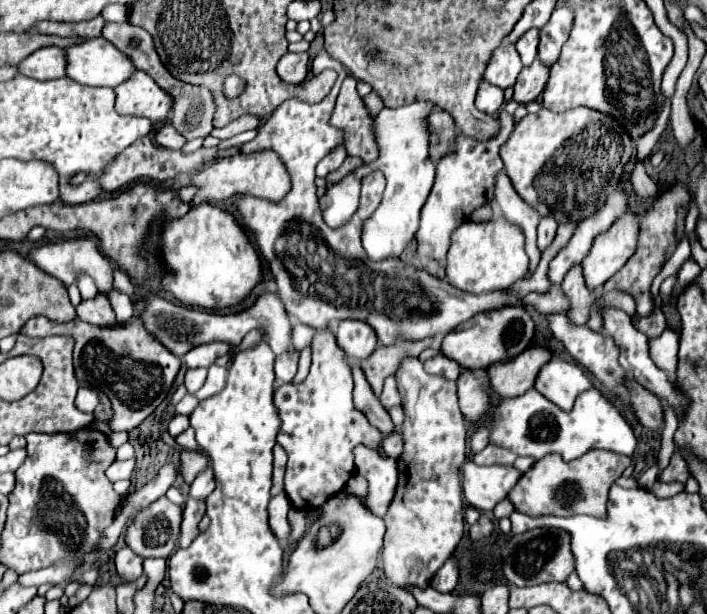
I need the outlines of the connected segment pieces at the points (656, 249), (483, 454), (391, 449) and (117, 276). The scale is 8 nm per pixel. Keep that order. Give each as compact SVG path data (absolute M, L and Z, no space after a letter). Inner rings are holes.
M677 186L673 190L667 190L665 194L661 194L653 206L643 214L643 218L639 220L639 236L637 236L637 250L635 254L627 260L627 264L615 274L611 276L611 280L607 280L605 290L623 290L627 294L631 294L635 298L637 304L637 314L639 316L649 316L654 307L654 301L651 298L650 288L653 279L663 262L673 254L677 240L673 236L675 232L675 218L677 218L677 208L685 208L689 210L689 192L683 186Z
M487 446L487 448L481 450L479 454L475 454L471 460L473 460L475 464L483 464L483 466L493 466L493 464L505 466L505 464L513 464L515 458L517 458L517 456L515 456L513 452L507 452L507 450L503 450L503 448L491 448L491 446Z
M397 430L397 432L393 432L391 436L385 436L385 438L383 438L383 442L381 442L381 448L383 448L385 456L389 456L389 458L397 458L397 456L399 456L399 452L403 450L403 440L401 440L399 430Z
M115 268L113 271L113 281L114 288L120 291L127 291L127 294L133 294L133 284L129 282L129 276L123 272L123 270L119 270L119 268Z

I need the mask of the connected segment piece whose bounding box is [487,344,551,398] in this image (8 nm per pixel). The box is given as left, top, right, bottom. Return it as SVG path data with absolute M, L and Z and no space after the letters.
M533 344L511 360L491 364L491 368L487 368L487 376L491 380L493 392L501 398L515 398L531 390L535 386L535 372L539 372L549 358L549 350Z

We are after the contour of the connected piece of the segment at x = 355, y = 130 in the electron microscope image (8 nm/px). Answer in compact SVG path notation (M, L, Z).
M347 76L343 80L331 114L331 126L343 132L343 146L349 156L359 156L363 162L371 162L375 160L375 140L371 140L369 130L373 118L367 114L367 108L363 106L355 84L357 82L353 76Z

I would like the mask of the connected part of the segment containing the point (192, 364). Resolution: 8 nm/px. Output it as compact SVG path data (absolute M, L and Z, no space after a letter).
M203 344L199 348L193 348L183 356L187 368L209 368L217 358L229 352L229 344Z

